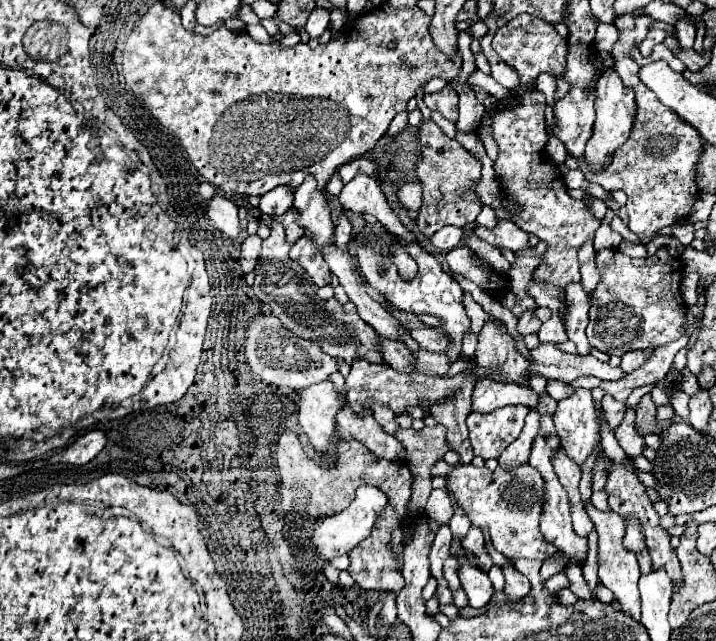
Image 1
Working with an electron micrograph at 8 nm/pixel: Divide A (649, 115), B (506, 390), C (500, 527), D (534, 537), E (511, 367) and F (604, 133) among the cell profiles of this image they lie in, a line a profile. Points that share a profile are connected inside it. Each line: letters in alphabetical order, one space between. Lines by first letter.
A
B
C D
E
F

